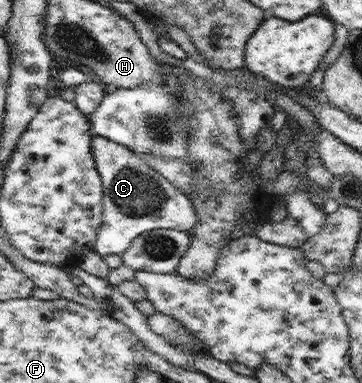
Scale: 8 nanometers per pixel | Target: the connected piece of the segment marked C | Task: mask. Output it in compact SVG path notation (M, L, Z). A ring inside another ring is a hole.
M92 135L92 157L103 188L102 224L93 249L98 255L121 257L136 237L154 229L189 232L196 226L196 212L189 197L130 151L130 148L105 137Z

